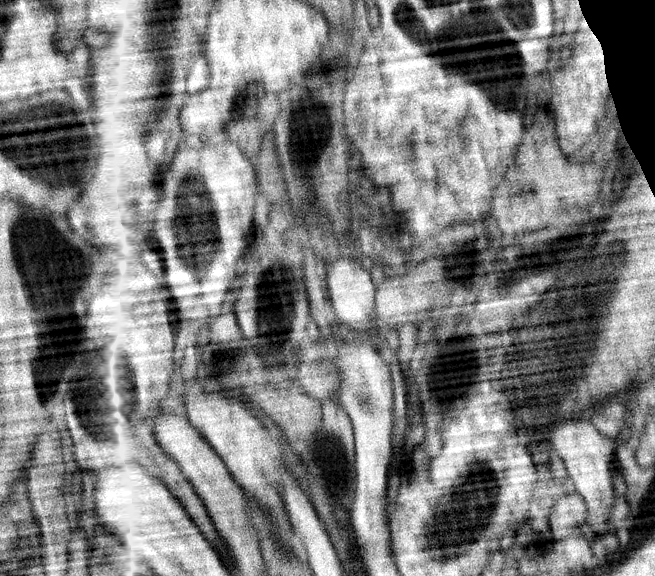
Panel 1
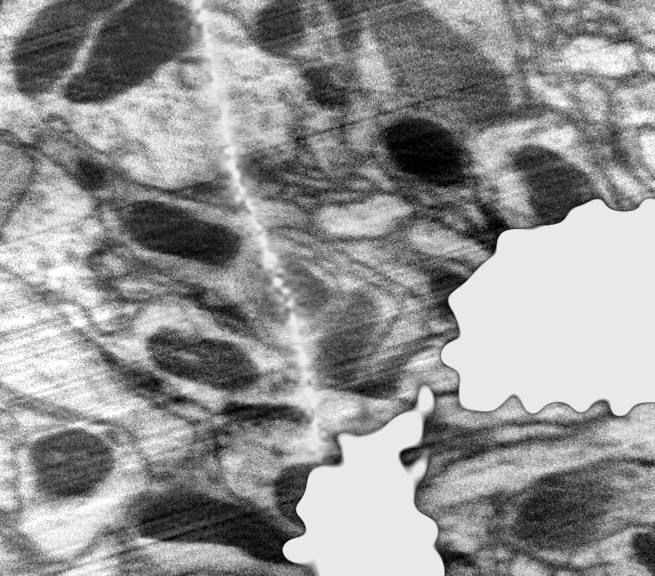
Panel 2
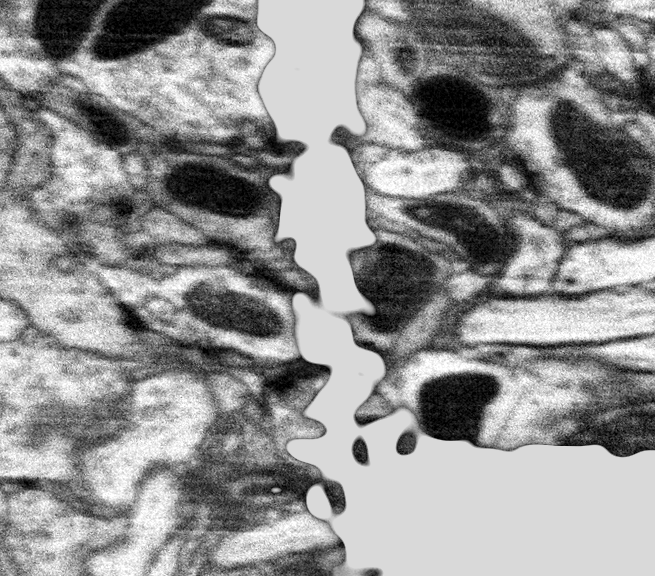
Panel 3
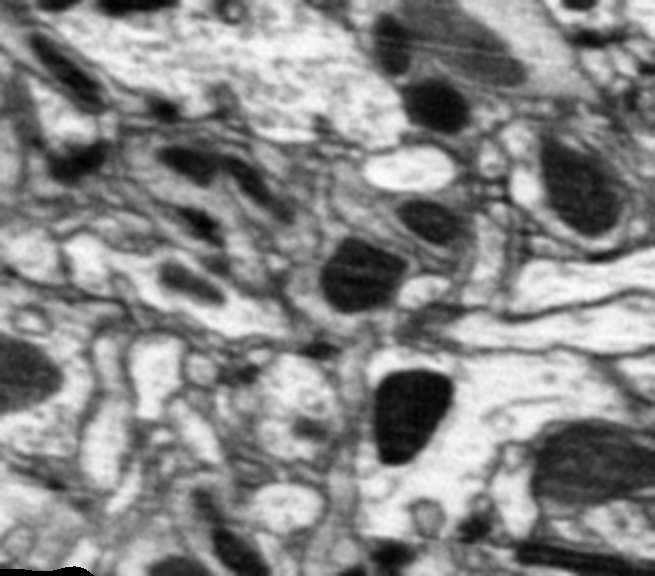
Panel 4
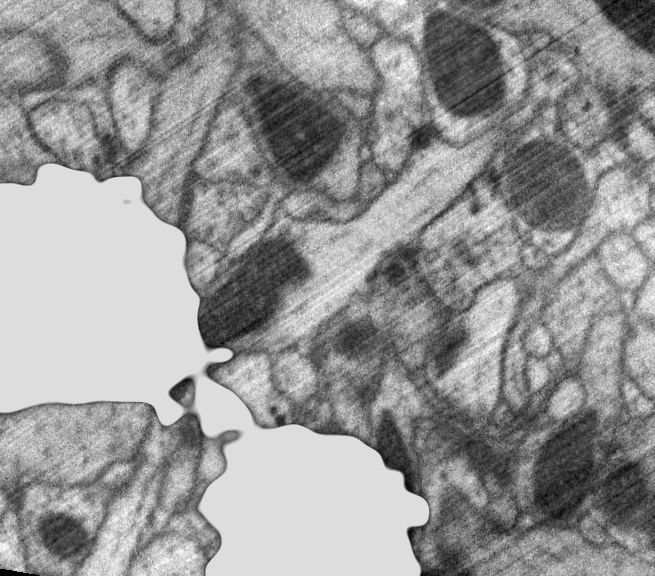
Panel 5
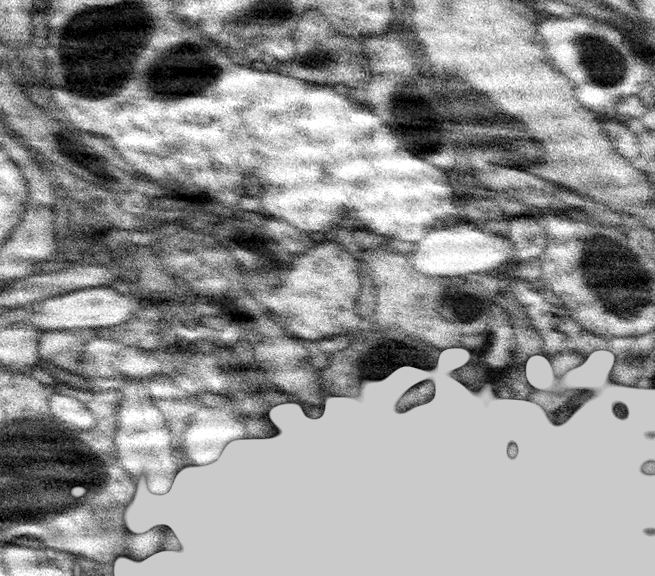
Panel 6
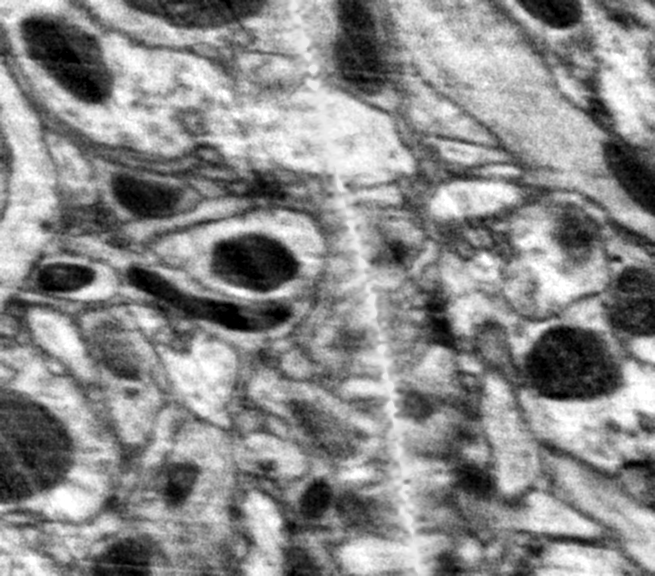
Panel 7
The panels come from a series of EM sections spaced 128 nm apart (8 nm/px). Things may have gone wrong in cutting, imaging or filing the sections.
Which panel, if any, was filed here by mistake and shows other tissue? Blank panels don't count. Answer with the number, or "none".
5

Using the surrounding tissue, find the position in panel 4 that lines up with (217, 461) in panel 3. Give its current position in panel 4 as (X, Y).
(165, 436)

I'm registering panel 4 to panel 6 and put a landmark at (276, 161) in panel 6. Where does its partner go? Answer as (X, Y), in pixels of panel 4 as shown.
(246, 70)

